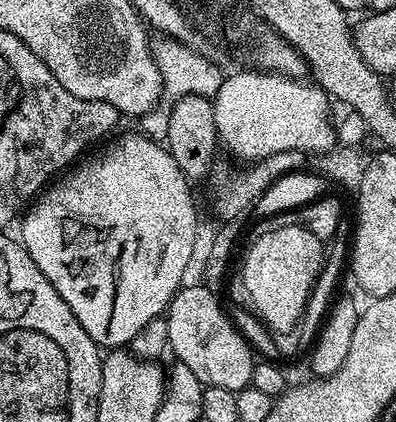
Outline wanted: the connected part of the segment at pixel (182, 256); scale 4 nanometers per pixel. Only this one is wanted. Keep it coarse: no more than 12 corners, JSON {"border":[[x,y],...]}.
{"border":[[134,132],[18,238],[97,346],[161,317],[196,250],[189,178]]}

